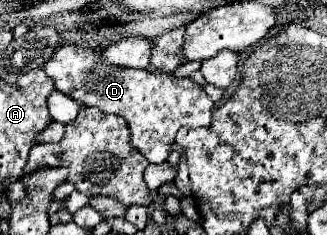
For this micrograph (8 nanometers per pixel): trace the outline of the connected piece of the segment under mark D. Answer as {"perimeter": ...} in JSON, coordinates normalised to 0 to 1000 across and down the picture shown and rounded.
{"perimeter":[[[196,191],[177,209],[153,268],[135,277],[141,319],[171,353],[171,379],[196,404],[245,430],[263,455],[300,455],[312,481],[361,489],[398,549],[398,609],[459,694],[502,694],[520,660],[538,557],[550,540],[642,540],[648,464],[661,438],[624,396],[624,379],[575,328],[532,328],[502,302],[349,285],[312,260],[312,226],[232,191]]]}

